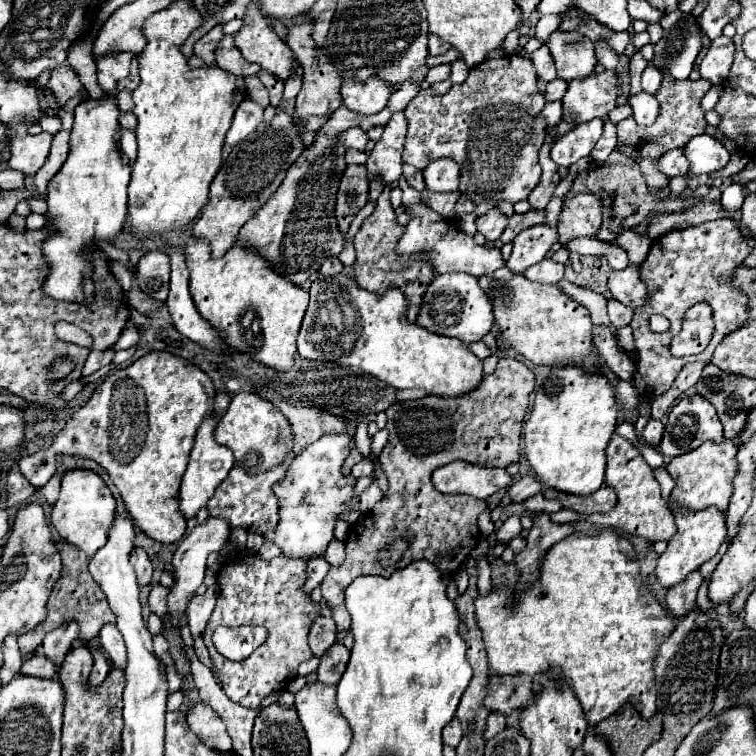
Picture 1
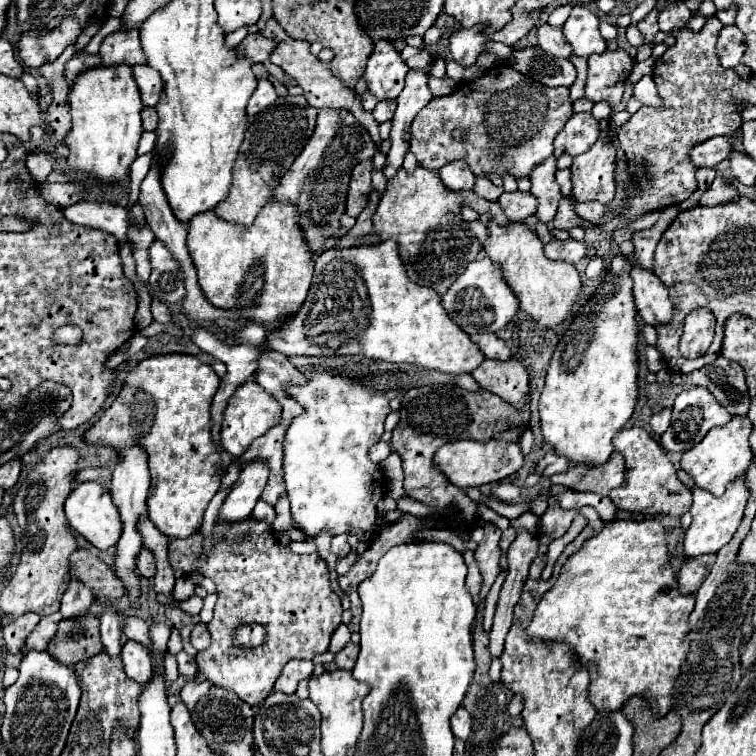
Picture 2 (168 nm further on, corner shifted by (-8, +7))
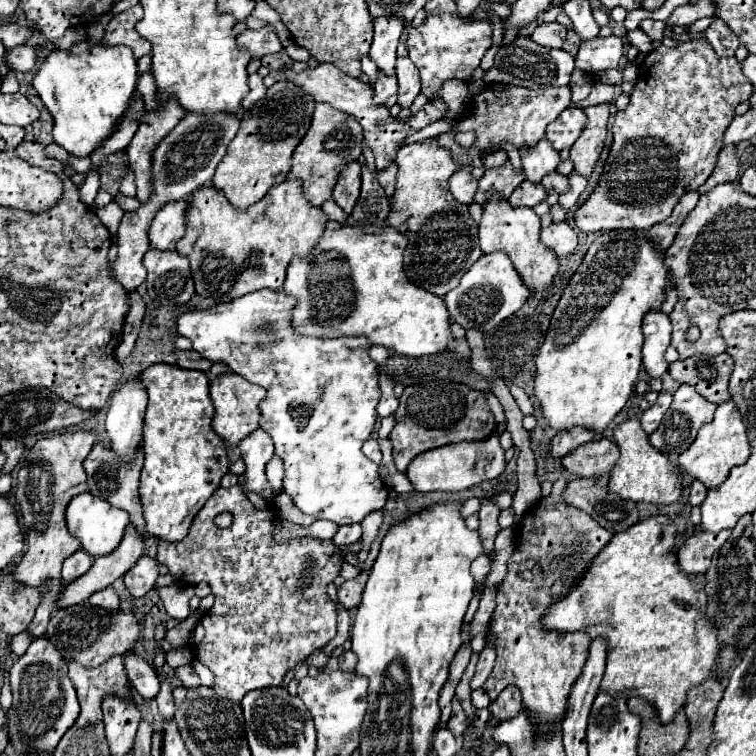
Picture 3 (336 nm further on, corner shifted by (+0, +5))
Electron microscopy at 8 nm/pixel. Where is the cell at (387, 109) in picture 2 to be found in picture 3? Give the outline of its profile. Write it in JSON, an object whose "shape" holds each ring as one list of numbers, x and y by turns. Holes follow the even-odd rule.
{"shape":[[377,75,375,79,375,103,385,103,389,97,397,93,397,77,395,75]]}

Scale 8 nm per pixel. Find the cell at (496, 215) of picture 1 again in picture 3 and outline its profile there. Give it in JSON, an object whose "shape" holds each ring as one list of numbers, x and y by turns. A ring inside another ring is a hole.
{"shape":[[521,183,513,195,509,197,509,203,511,205,517,205,517,207,535,207,537,203,545,201,547,199,547,193,545,193,545,187,541,183]]}

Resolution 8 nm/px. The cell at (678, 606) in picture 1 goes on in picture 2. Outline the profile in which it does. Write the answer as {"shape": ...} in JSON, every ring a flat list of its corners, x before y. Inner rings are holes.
{"shape":[[715,555,709,557,697,557,697,561,685,561,677,581,679,581,679,593,681,595,693,595,709,575,711,567,715,563]]}

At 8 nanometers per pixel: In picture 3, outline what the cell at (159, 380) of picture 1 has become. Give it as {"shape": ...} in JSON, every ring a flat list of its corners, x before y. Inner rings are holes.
{"shape":[[157,363,141,373,141,381,149,393,143,425,145,465,139,485,147,533,163,541,181,541,197,511,229,471,229,457,223,439,211,427,215,407,209,397,209,379,203,371]]}

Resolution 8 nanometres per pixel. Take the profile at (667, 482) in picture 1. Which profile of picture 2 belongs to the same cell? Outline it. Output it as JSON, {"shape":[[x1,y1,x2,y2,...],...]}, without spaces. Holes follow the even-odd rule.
{"shape":[[741,477,741,481,733,481,733,485,729,485,729,489,721,495,721,497,713,497,711,493,705,493,701,487,691,487,689,489,693,495,693,505,691,505,691,527,685,531,685,539,683,539,683,553,687,559,695,559,699,555,707,555,707,553,717,553,723,545,727,545,737,529,737,525,743,519,743,509,747,503,747,495,749,491,745,489,745,479]]}

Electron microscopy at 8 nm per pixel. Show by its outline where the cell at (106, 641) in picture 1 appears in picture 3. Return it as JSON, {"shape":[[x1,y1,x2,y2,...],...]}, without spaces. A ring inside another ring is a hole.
{"shape":[[125,655,127,677,133,689,139,691,143,699,155,699,159,693,159,679,153,667,139,655]]}

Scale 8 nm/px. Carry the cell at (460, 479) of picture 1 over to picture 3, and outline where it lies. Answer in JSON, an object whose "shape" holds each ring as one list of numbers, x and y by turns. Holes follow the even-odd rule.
{"shape":[[491,435,483,441,465,441,423,451,409,463,405,475,417,493,429,493,429,491,463,491,471,485,497,479,503,471,505,471,505,451,499,445,499,437]]}

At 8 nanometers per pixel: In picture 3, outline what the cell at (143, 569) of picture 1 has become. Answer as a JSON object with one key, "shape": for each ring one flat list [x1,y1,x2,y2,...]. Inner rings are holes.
{"shape":[[143,555,139,559,137,567,133,567,133,569,129,569,125,573,125,585,127,585,129,593,137,599,137,597,147,595,153,589,157,577,159,577,157,561,153,557,149,557,149,555]]}

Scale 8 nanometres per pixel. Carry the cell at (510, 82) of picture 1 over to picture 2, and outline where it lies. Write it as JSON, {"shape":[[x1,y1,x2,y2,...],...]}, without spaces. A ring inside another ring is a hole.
{"shape":[[507,61,491,67,483,77,469,83,461,83,453,93,443,97,433,97,415,117,411,125,411,153,417,157,419,165,425,169,441,169,449,161,463,159,477,171,493,171,499,177,513,173,517,179,525,177,553,155,553,137,565,127,565,121,573,115,573,103,569,99,567,87,545,87,539,81,519,73]]}

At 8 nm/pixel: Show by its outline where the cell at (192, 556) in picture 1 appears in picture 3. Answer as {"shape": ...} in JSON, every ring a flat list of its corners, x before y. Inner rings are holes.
{"shape":[[261,427,255,429,249,437,245,437,239,443,239,449,241,449,241,459,247,463,247,471,245,471,247,489,265,499,271,499,273,491,265,477,265,465,273,457,273,441,269,433,263,431]]}

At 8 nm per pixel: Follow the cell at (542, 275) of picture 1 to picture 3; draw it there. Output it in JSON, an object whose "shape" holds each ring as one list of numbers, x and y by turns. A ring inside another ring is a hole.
{"shape":[[567,221,561,223,551,223,549,227,541,229,541,241,553,249,559,257,569,255,577,247,577,233,569,227]]}

